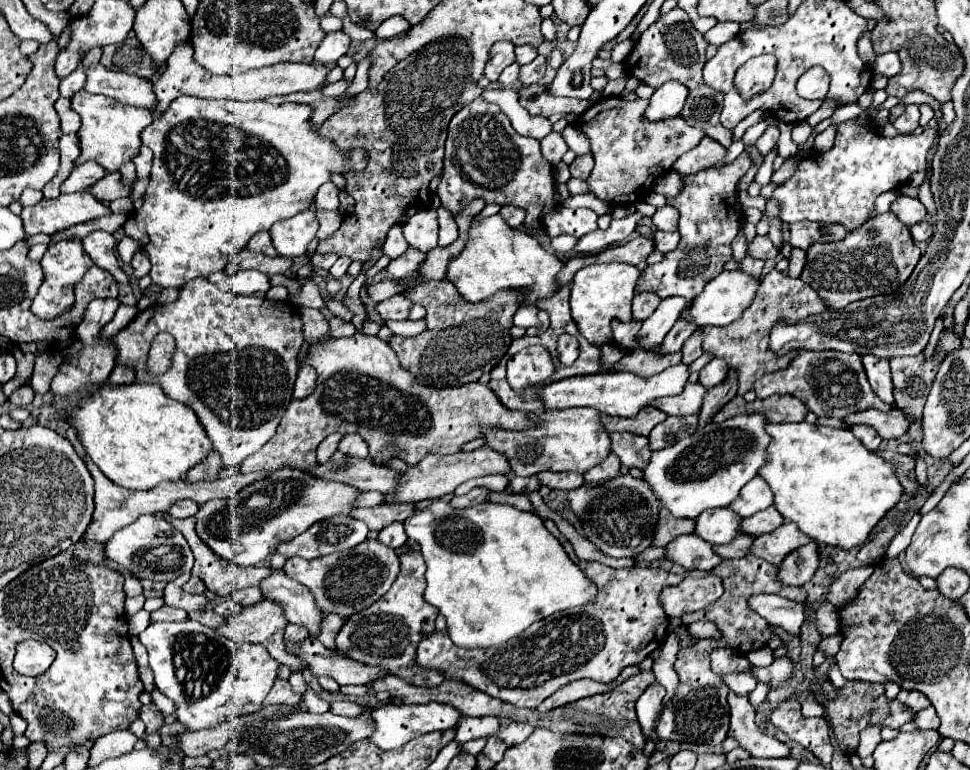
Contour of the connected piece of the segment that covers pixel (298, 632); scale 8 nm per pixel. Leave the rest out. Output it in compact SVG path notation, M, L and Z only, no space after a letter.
M287 623L287 627L285 627L285 641L303 641L305 637L309 637L309 631L305 627Z

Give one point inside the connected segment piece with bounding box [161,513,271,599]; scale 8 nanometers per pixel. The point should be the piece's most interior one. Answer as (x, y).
(221, 576)

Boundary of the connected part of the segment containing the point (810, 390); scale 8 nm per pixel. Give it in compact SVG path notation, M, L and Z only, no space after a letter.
M821 351L821 353L799 353L787 369L773 371L763 375L755 381L755 393L759 399L765 399L769 395L793 395L797 397L809 411L813 411L817 417L837 417L843 419L849 413L863 411L863 409L879 409L879 411L891 411L893 407L885 401L881 401L863 371L861 357L857 353L839 353L839 351Z

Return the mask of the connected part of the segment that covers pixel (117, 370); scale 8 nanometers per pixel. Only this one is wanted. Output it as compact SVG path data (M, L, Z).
M115 365L111 375L109 375L111 385L123 385L123 383L133 383L135 381L135 369L131 365Z

